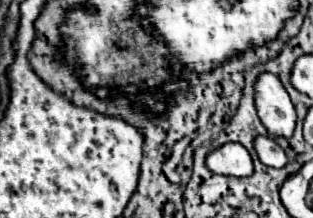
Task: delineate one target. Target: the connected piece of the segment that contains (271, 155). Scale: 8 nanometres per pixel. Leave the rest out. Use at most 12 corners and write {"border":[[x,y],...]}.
{"border":[[258,136],[258,158],[272,168],[288,162],[286,152],[268,136]]}

